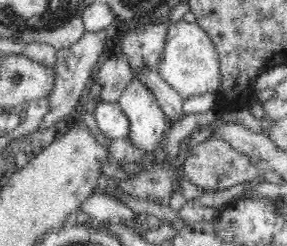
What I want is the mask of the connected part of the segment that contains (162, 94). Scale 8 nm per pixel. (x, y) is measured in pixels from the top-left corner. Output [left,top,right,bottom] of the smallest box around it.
[137,69,184,125]

